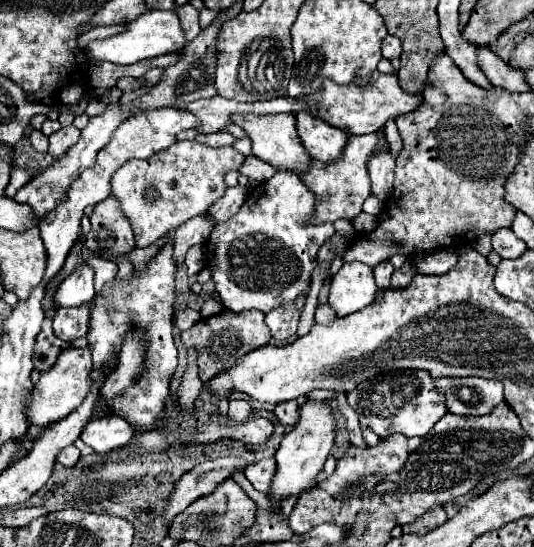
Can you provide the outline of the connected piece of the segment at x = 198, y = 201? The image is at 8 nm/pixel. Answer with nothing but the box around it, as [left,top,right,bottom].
[111,141,245,247]

